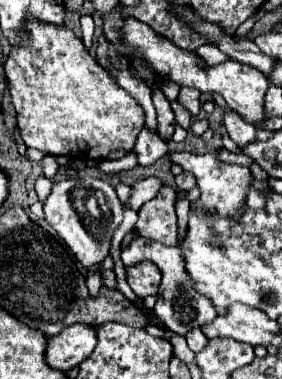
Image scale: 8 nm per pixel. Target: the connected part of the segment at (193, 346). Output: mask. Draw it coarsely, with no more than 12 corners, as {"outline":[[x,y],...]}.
{"outline":[[201,329],[185,335],[191,351],[201,351],[207,345],[207,337]]}

